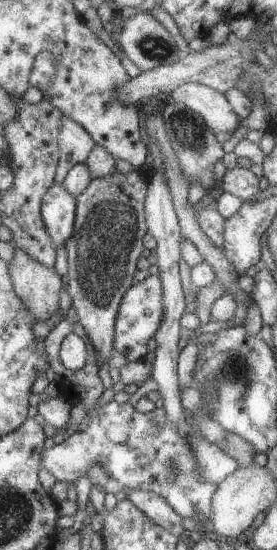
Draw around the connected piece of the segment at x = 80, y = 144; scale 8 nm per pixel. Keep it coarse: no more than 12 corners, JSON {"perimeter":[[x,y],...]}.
{"perimeter":[[63,114],[54,182],[62,185],[95,146],[81,124]]}

